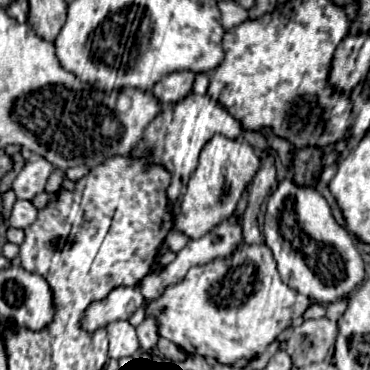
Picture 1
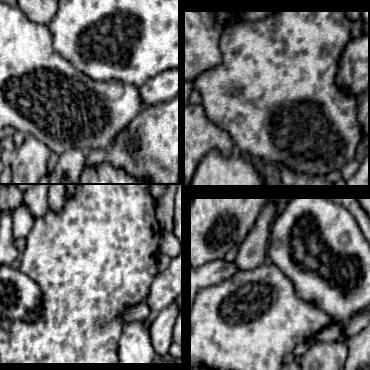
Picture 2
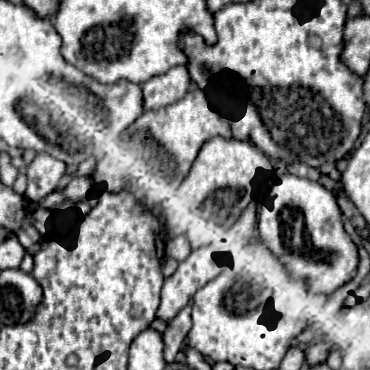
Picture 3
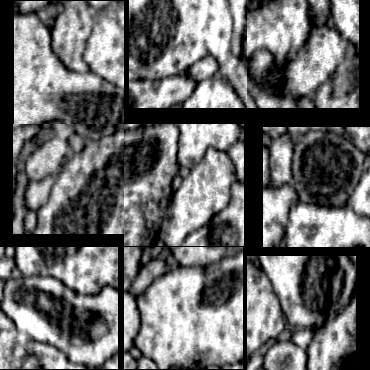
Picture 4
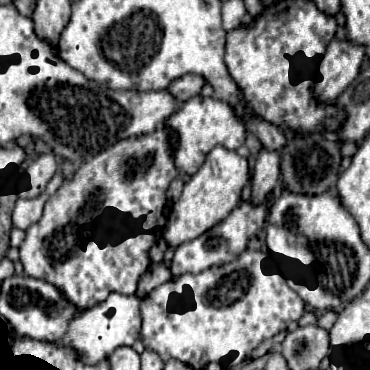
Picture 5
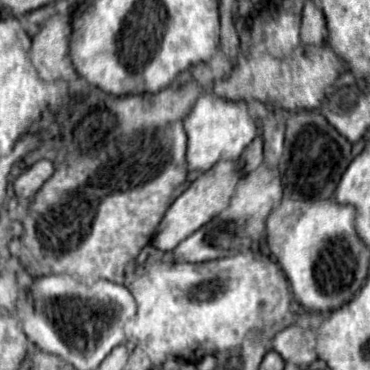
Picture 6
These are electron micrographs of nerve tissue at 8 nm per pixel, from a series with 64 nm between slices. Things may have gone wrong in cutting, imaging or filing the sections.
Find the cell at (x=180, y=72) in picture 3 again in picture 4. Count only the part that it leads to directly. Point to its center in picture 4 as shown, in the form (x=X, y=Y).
(x=204, y=69)

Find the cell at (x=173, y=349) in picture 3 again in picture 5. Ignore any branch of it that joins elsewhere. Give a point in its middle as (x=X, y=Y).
(x=151, y=367)

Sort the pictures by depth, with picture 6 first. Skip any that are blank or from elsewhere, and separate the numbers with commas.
6, 4, 5, 1, 2, 3

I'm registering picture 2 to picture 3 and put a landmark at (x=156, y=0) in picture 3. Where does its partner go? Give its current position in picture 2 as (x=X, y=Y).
(x=151, y=2)

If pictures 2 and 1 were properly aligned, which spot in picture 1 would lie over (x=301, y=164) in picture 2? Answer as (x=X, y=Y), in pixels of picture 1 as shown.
(x=298, y=150)

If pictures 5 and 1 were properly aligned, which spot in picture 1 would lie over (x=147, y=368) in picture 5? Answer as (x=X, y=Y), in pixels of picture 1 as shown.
(x=138, y=344)

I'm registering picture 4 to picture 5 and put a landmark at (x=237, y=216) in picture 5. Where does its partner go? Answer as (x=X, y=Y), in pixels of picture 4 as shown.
(x=236, y=211)

